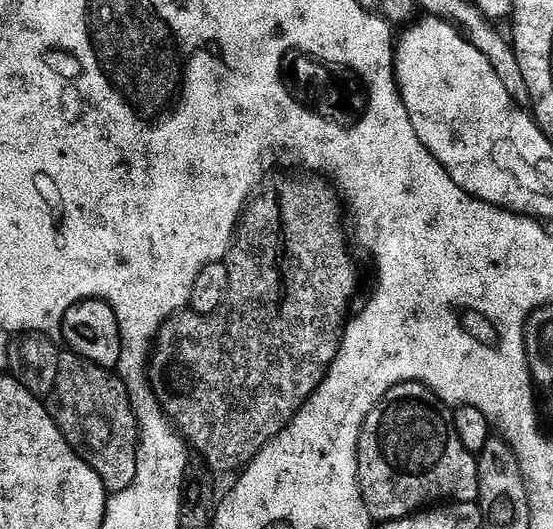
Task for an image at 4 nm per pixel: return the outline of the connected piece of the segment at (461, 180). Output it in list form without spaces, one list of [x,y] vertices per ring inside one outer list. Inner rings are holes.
[[[423,16],[416,26],[411,26],[399,38],[399,47],[393,55],[393,75],[399,90],[402,104],[411,118],[416,136],[430,154],[444,168],[447,175],[472,198],[500,208],[508,205],[514,213],[525,216],[526,207],[522,207],[521,199],[524,191],[518,189],[510,194],[507,186],[524,185],[525,179],[513,164],[501,164],[515,150],[509,146],[510,130],[515,113],[520,107],[516,99],[506,91],[487,57],[479,51],[464,35],[458,26],[452,25],[443,18]]]

